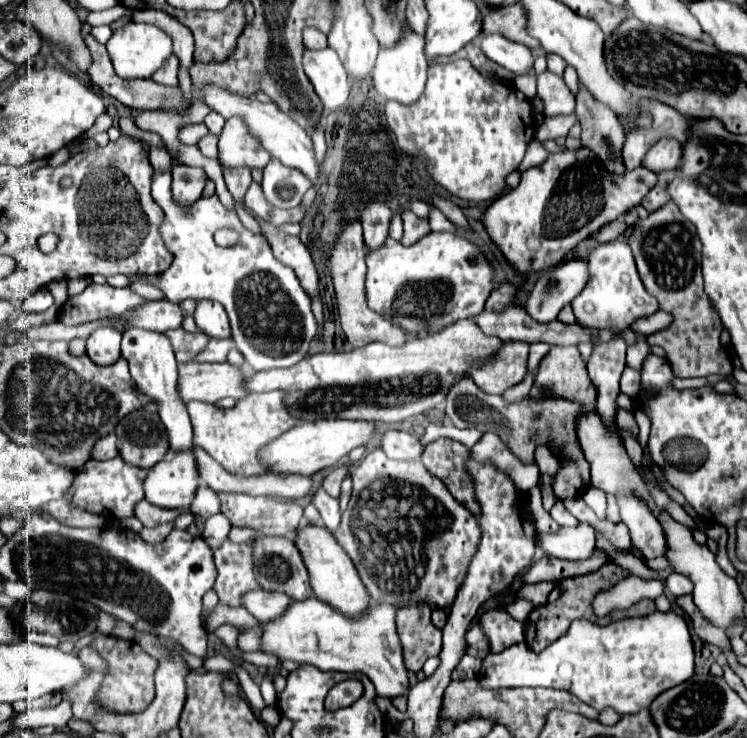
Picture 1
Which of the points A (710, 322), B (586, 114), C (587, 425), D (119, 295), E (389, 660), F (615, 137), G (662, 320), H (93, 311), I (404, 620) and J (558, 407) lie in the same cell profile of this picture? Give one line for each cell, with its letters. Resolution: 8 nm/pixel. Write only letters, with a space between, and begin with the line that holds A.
A
B F
C
D H
E
G
I
J

